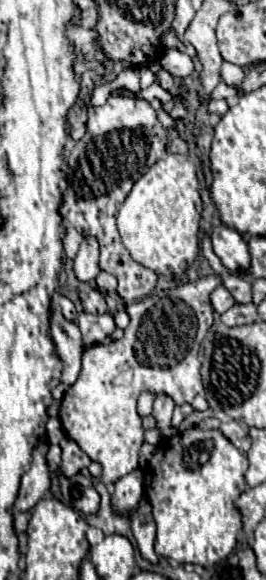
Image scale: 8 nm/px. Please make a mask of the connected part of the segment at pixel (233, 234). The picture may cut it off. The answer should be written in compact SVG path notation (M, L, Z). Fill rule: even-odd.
M222 224L216 226L212 230L212 246L214 246L214 254L222 260L222 264L230 272L250 268L248 244L242 240L242 236L236 230L230 230L228 226Z

